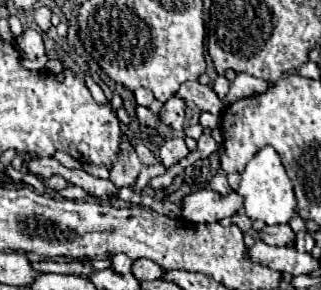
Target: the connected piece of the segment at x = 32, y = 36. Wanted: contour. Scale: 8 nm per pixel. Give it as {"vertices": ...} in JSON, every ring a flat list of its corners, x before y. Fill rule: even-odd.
{"vertices":[[27,28,19,38,17,38,17,48,23,52,25,58,37,58,45,54,45,44,43,44,43,36,33,30]]}

